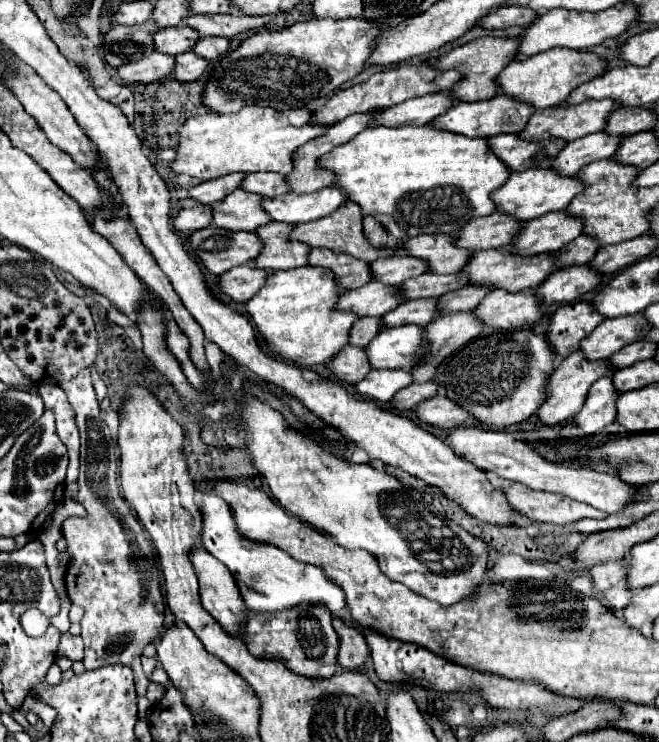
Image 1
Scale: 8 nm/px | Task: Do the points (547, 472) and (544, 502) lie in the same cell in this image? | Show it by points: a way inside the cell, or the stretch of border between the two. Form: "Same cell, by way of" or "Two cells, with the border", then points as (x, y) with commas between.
Two cells, with the border (507, 482), (519, 482), (531, 489), (560, 493), (608, 514)

